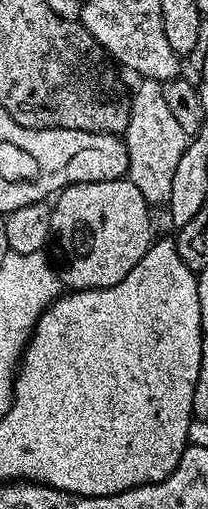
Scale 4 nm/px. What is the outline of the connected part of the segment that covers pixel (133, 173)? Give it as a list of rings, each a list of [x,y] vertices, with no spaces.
[[[144,78],[133,91],[130,104],[130,119],[123,134],[129,151],[130,167],[127,179],[142,193],[149,205],[166,204],[178,160],[184,153],[187,135],[178,126],[177,119],[165,104],[162,82]]]

